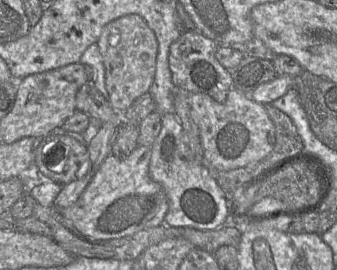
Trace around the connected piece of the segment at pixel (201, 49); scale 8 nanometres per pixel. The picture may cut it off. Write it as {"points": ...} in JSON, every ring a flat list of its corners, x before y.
{"points":[[186,30,170,46,169,67,173,84,189,93,207,93,216,101,224,103,233,87,233,80,230,72,217,60,217,49,218,44,213,40,195,30]]}

